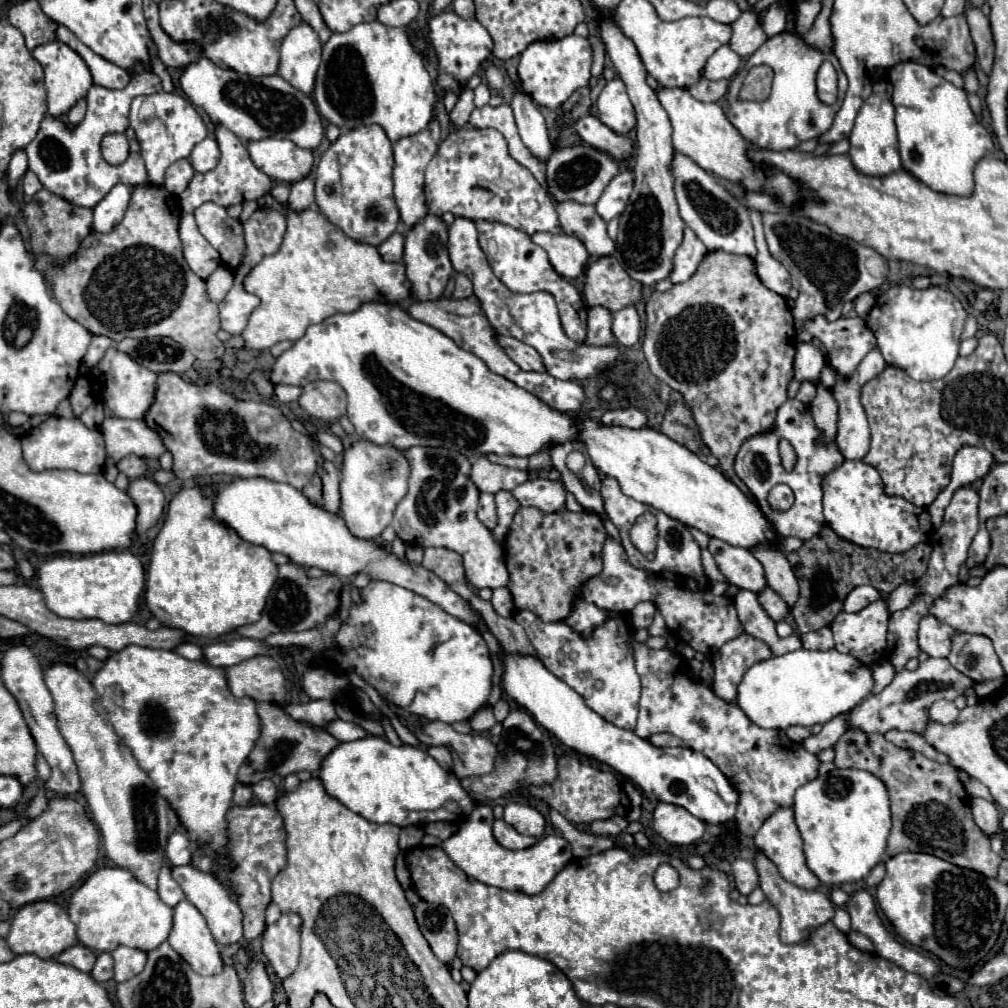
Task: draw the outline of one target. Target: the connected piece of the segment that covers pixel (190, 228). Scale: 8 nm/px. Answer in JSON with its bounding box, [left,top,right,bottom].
[179,213,223,279]

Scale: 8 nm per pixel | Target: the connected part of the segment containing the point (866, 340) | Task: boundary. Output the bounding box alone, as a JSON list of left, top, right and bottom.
[797,315,875,377]

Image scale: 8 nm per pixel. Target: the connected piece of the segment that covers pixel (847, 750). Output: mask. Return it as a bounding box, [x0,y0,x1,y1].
[835,729,1001,877]

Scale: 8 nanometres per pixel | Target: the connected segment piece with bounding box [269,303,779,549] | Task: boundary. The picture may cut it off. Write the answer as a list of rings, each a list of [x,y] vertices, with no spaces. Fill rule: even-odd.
[[[365,303],[353,313],[337,313],[319,325],[311,325],[291,349],[281,353],[271,367],[271,383],[279,385],[307,385],[309,381],[329,379],[337,381],[347,395],[347,417],[355,425],[355,431],[365,441],[375,445],[393,445],[397,449],[409,449],[413,445],[423,447],[447,447],[473,459],[481,455],[513,455],[531,457],[553,445],[567,441],[581,441],[587,453],[603,475],[615,477],[621,491],[645,505],[651,505],[665,515],[681,521],[687,527],[695,527],[709,537],[717,537],[729,545],[753,549],[759,541],[779,541],[773,533],[773,525],[761,513],[761,509],[747,499],[741,489],[729,481],[719,469],[701,461],[693,451],[665,433],[641,427],[627,429],[617,425],[603,425],[591,417],[579,419],[563,411],[557,411],[517,387],[513,381],[489,371],[489,367],[473,353],[455,345],[453,339],[441,331],[409,317],[399,305],[391,303]]]

